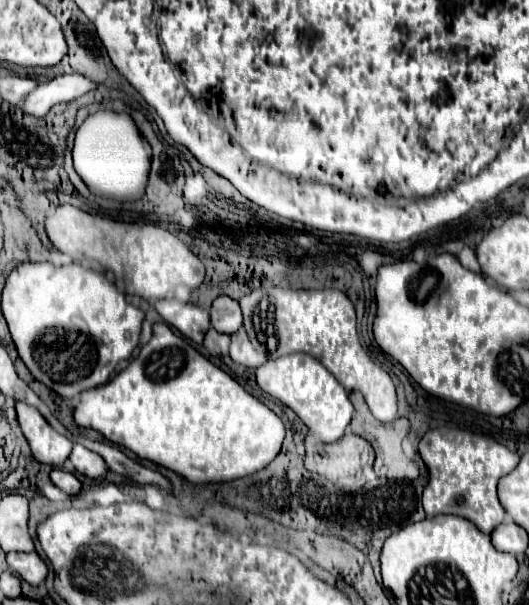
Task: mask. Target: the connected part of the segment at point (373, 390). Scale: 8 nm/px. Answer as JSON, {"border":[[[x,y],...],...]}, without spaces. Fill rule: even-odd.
{"border":[[[255,289],[249,295],[239,299],[241,311],[243,311],[243,327],[257,351],[263,351],[267,359],[277,359],[281,355],[289,353],[307,353],[321,361],[321,365],[347,389],[347,391],[361,391],[365,397],[365,403],[375,419],[381,423],[391,423],[397,417],[397,393],[395,383],[389,377],[387,371],[383,371],[379,365],[371,361],[371,357],[363,351],[359,337],[357,337],[357,319],[355,319],[355,307],[347,299],[345,293],[339,289],[319,289],[319,291],[295,291],[295,289]]]}

